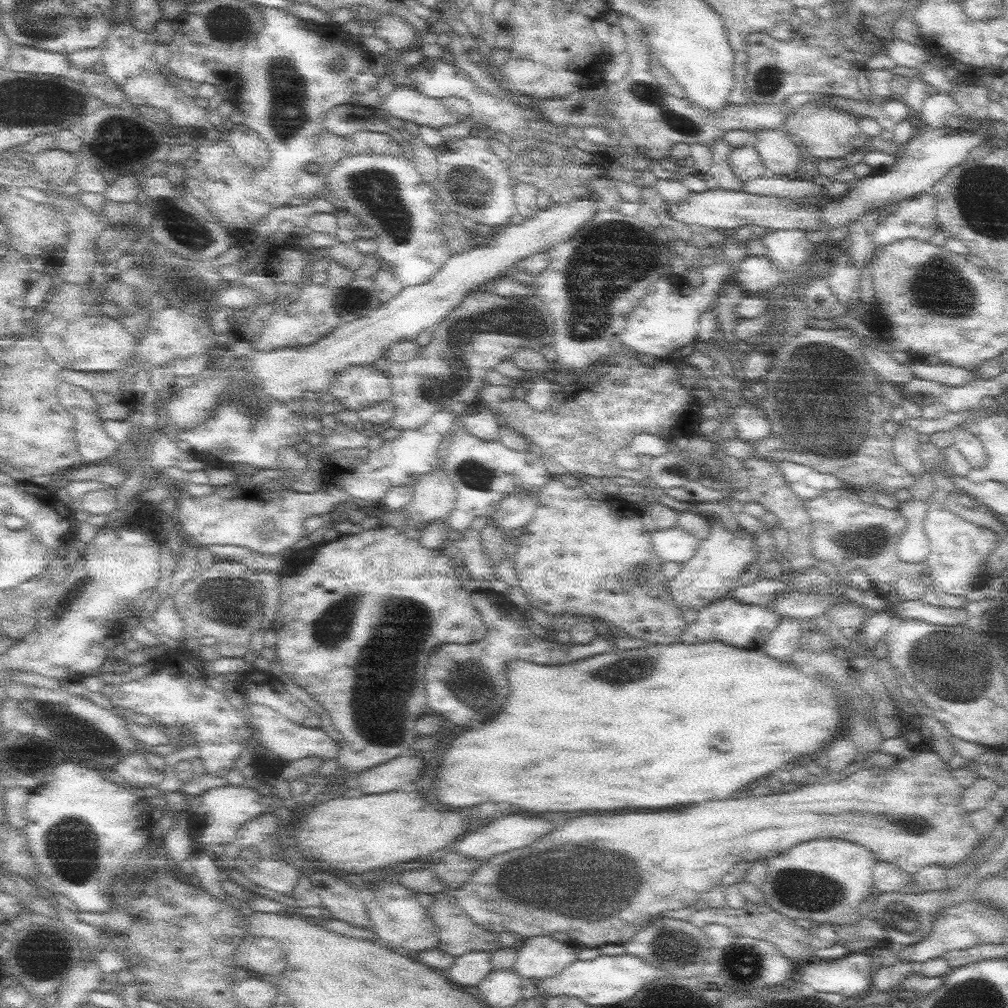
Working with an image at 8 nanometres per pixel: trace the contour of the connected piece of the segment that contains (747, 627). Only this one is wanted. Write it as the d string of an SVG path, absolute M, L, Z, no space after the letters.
M727 595L700 609L697 619L692 624L687 625L687 629L681 636L681 641L689 645L697 642L726 641L732 646L762 649L769 634L776 630L781 619L781 616L770 607L764 608L759 604L743 603L737 601L732 595Z

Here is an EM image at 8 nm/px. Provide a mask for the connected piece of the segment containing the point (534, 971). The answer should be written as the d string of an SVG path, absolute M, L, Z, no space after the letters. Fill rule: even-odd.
M546 935L523 940L523 945L519 949L518 958L513 967L519 972L522 981L525 982L529 978L542 979L556 976L578 959L578 953L574 951L574 946L560 940L554 940L551 935Z

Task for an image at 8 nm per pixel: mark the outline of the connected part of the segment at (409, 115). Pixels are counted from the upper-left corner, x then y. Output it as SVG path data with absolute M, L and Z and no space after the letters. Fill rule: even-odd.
M396 86L377 106L382 115L440 129L464 122L471 115L469 103L460 97L430 98L413 87Z

